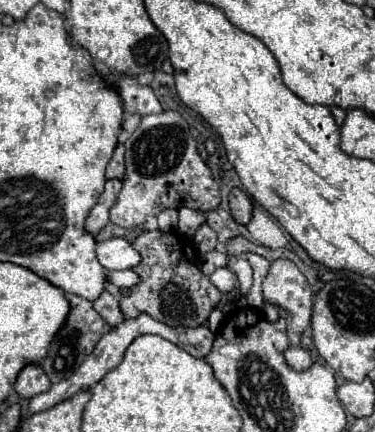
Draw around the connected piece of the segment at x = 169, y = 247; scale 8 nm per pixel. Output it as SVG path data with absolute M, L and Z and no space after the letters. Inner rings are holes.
M143 231L135 241L133 249L141 255L141 263L133 267L141 281L129 289L129 293L121 293L119 307L125 317L137 317L139 313L149 313L153 319L165 321L167 325L183 325L197 327L201 325L211 309L215 309L221 301L221 293L209 277L201 271L195 255L187 255L183 247L177 243L175 233L165 231Z

